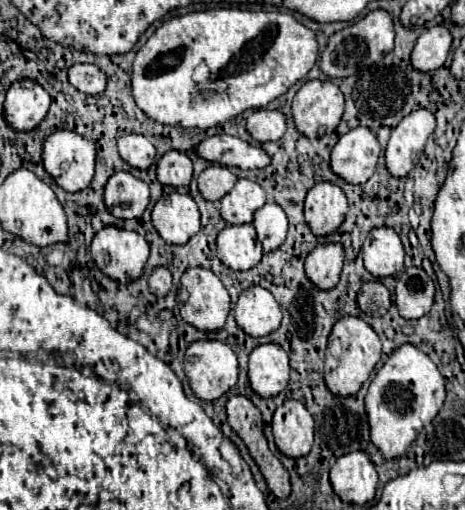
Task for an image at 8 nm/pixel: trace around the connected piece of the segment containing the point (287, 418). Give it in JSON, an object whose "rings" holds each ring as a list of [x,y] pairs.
{"rings":[[[287,399],[273,415],[273,437],[277,449],[287,457],[305,457],[313,445],[313,417],[305,405]]]}

